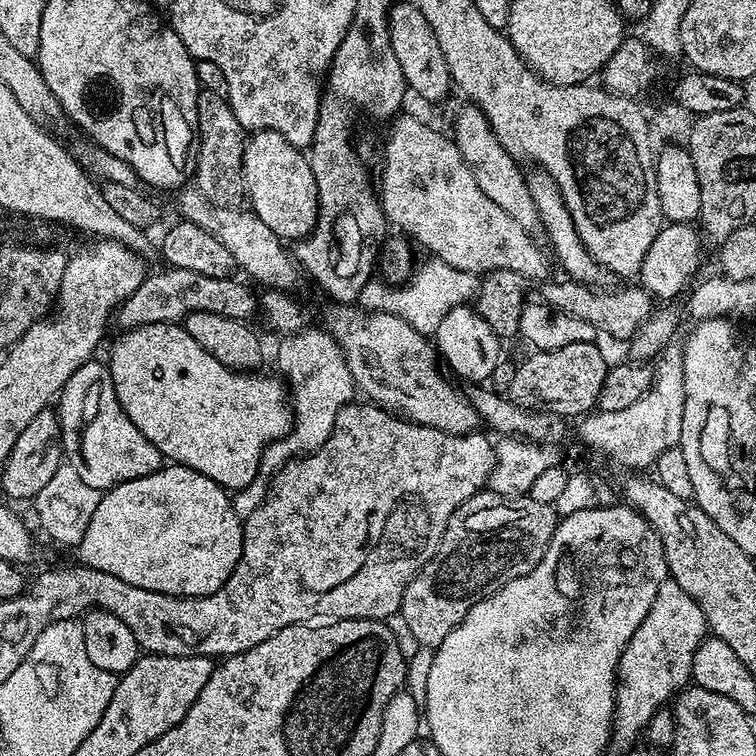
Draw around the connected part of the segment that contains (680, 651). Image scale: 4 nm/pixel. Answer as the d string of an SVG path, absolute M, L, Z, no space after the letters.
M664 580L662 586L658 586L658 594L654 594L650 614L646 614L642 626L634 630L634 638L630 638L626 650L622 650L622 658L616 667L616 709L610 741L613 749L627 753L639 741L636 739L645 735L650 718L689 687L694 654L708 631L698 602L694 602L676 580Z

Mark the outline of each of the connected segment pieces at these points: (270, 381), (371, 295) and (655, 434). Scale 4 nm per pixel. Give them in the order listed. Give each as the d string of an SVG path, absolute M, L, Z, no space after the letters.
M179 323L146 324L119 333L112 357L106 360L122 410L142 430L144 437L172 464L194 470L225 490L245 488L256 477L264 450L273 440L283 440L292 431L290 393L281 377L241 374L222 366L218 358L206 354Z
M427 257L415 267L412 275L402 285L389 284L373 276L362 288L357 305L366 311L386 311L402 317L420 334L434 336L440 323L452 308L475 299L480 288L481 277L475 272L458 270L436 257Z
M673 342L654 360L652 387L624 410L593 411L579 421L580 440L628 470L648 470L664 452L677 447L684 432L684 349Z

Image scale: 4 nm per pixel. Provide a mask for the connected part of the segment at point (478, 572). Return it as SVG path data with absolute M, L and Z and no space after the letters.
M491 490L475 492L466 503L458 506L446 526L446 534L438 546L436 556L406 586L400 603L399 615L414 633L421 648L435 650L440 643L466 618L466 614L478 602L490 594L502 590L514 578L522 578L542 562L550 546L550 538L558 523L555 507L542 502L534 502L529 496L500 496Z

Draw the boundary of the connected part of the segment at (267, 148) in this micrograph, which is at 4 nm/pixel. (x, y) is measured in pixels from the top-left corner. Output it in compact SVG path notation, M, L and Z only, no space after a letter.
M254 132L247 137L240 167L246 200L252 211L284 242L299 242L312 233L318 218L318 186L301 149L277 132Z

